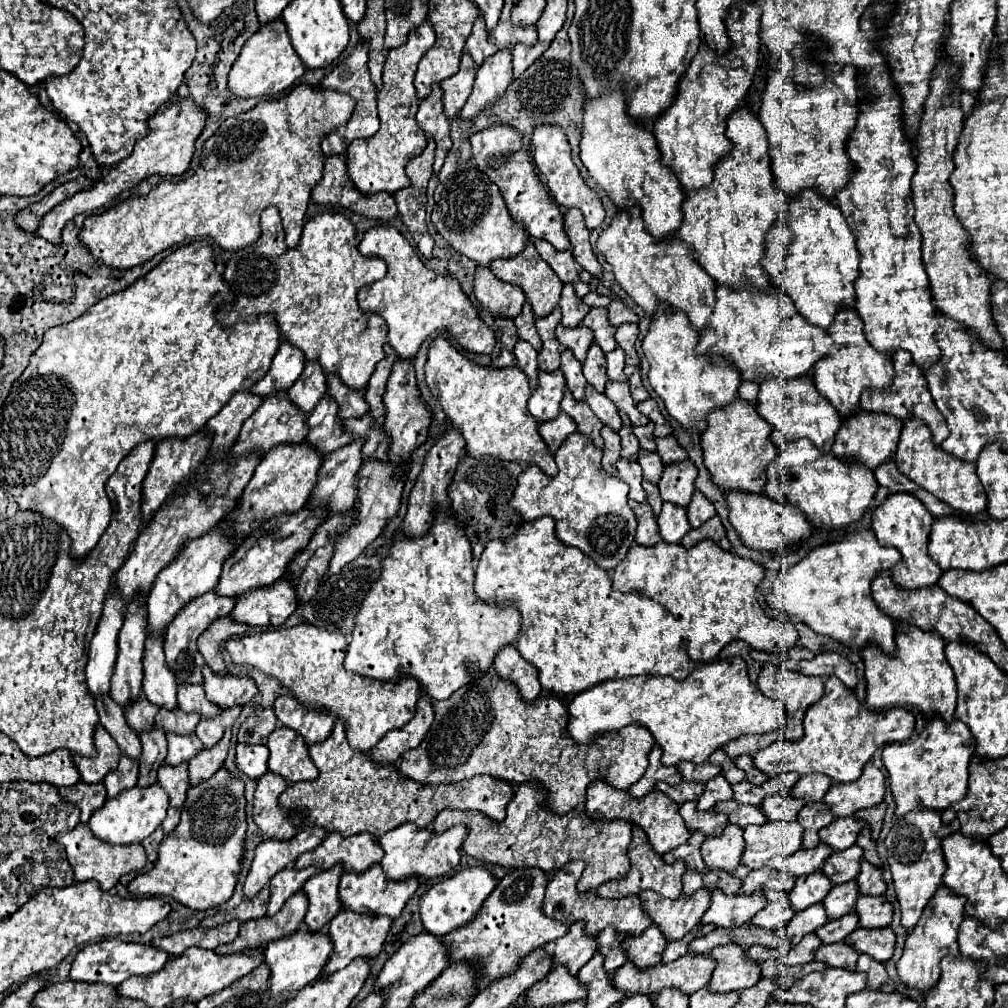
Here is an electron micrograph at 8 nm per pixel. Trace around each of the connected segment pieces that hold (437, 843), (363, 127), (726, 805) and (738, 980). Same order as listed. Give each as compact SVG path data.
M407 822L393 830L389 830L383 838L379 838L379 846L385 852L381 860L381 868L389 880L407 880L407 878L439 878L445 874L453 874L461 858L461 844L467 828L463 824L449 828L443 834L433 834L427 830L419 830L415 824Z
M359 42L355 46L355 50L351 52L351 56L347 60L343 60L341 64L337 64L333 68L331 74L327 74L327 78L321 82L321 88L327 88L327 90L335 90L335 92L343 92L343 94L349 94L355 98L355 110L349 118L349 122L341 128L337 128L335 132L331 132L323 142L321 142L321 148L323 148L323 154L325 156L343 156L347 152L347 146L357 140L357 138L371 138L377 130L379 130L379 118L377 118L377 90L375 90L375 84L371 82L371 76L369 76L369 68L367 68L367 44Z
M727 800L727 802L717 802L713 812L721 812L721 814L727 814L729 822L739 826L739 828L747 828L751 824L757 824L761 826L763 822L767 822L765 814L761 812L759 806L741 806L737 804L735 800Z
M717 946L711 950L711 958L715 960L715 970L707 984L711 992L739 992L755 986L761 978L759 964L745 960L741 946Z

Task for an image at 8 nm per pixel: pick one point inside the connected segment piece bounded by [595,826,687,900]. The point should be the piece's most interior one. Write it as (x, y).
(648, 871)

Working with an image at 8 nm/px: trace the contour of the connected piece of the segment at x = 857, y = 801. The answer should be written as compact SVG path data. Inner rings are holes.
M867 764L861 778L851 784L833 784L823 802L831 808L835 818L853 816L861 808L869 808L883 802L885 776L873 764Z

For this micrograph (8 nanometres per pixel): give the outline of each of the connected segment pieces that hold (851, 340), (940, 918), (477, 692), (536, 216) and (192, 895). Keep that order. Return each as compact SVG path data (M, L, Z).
M843 310L839 316L835 316L835 324L829 332L835 344L835 352L815 364L813 382L817 392L833 404L841 418L849 418L859 410L859 398L863 390L887 390L891 386L893 360L873 350L873 346L865 340L863 322L855 310Z
M939 886L939 892L925 906L919 922L909 932L903 948L903 956L897 962L897 974L907 988L929 992L931 988L937 986L937 980L941 974L941 968L939 968L941 958L959 956L957 932L959 932L959 924L965 920L963 906L965 906L965 900L959 898L957 894L951 894L951 890L947 890L945 886Z
M493 668L473 684L459 688L455 694L451 694L449 700L433 702L433 710L435 722L427 732L425 740L419 744L419 748L403 754L399 762L399 772L405 778L411 778L421 784L455 784L477 774L489 774L515 786L525 784L527 780L535 780L539 788L545 792L543 806L561 816L585 804L587 786L595 780L605 780L617 790L627 790L629 786L639 782L639 778L645 774L649 766L647 756L653 748L651 732L647 732L641 726L627 726L619 732L605 734L587 746L575 744L567 732L567 708L559 698L539 696L537 702L523 704L517 694L517 688L507 680L501 680Z
M495 124L491 128L473 134L469 142L477 166L483 168L485 174L491 178L491 182L499 186L513 222L521 224L531 238L547 240L549 244L555 246L555 250L569 250L571 244L563 230L563 216L557 210L557 206L549 200L549 194L543 190L541 180L535 172L535 164L531 162L531 156L523 146L523 138L519 138L519 134L511 126Z
M225 768L217 770L209 780L193 786L187 790L187 800L181 810L181 822L177 828L165 836L165 840L159 846L159 860L153 866L151 872L135 876L127 890L135 896L171 896L173 900L181 902L189 910L203 912L209 908L217 908L225 904L237 884L239 872L241 872L241 858L243 858L243 840L245 840L245 796L243 796L243 782L239 778L233 778Z

